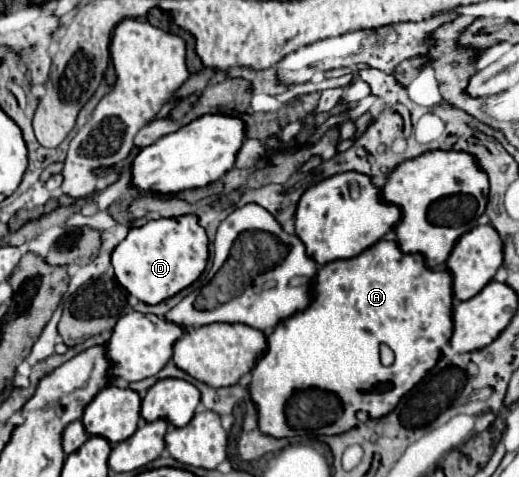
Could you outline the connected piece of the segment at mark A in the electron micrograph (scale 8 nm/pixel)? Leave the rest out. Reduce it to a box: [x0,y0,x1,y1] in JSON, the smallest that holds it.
[249,240,453,442]

